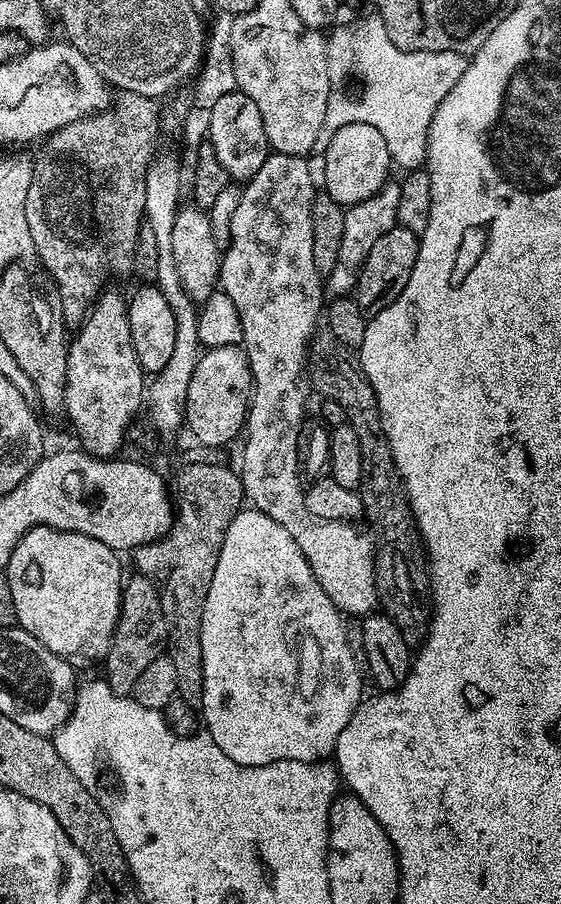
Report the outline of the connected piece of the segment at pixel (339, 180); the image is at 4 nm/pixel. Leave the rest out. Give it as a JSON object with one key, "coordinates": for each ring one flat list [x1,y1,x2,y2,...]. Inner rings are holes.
{"coordinates":[[347,124,342,126,338,131,331,133,327,137,328,145,324,148,324,184,323,191,334,198,342,206,351,206,358,202,366,202,382,185,389,183,388,168,393,167,390,158,390,150,386,150,386,141,383,140,382,134,374,130,374,126,365,124]]}

